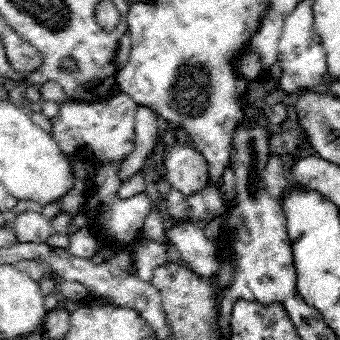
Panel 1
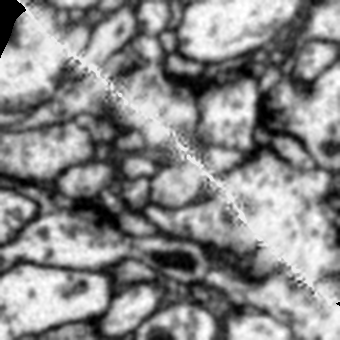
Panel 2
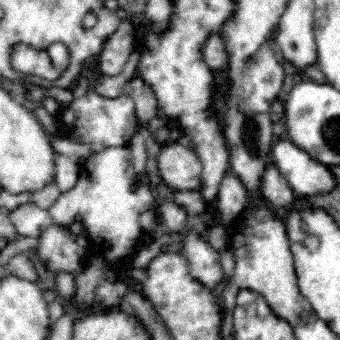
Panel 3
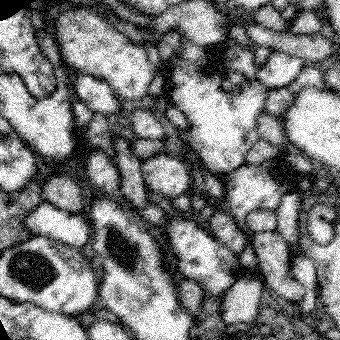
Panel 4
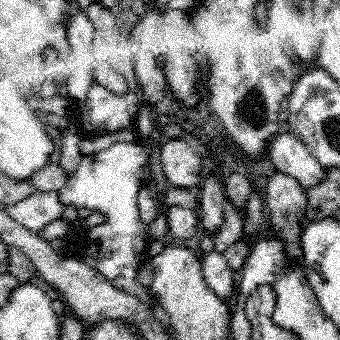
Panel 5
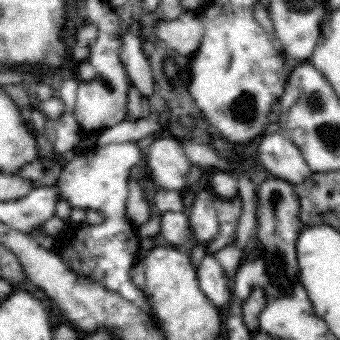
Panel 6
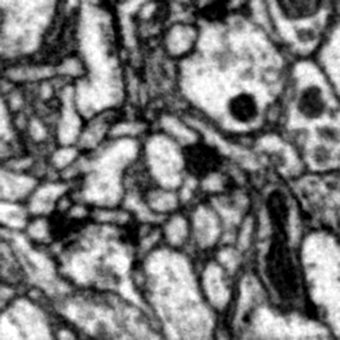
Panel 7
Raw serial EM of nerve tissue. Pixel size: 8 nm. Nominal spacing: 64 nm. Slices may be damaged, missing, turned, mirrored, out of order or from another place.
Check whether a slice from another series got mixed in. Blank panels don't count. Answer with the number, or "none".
none

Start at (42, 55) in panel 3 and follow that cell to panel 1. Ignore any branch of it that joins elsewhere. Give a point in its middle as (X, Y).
(25, 58)

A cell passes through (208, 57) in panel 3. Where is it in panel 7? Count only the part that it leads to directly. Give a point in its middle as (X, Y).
(179, 38)

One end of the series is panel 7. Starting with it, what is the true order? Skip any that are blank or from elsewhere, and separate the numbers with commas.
7, 6, 5, 4, 3, 2, 1

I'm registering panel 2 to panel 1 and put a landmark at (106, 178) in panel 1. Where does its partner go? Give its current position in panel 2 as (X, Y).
(174, 103)

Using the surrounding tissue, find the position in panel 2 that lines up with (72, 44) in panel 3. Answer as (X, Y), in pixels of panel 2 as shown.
(313, 107)

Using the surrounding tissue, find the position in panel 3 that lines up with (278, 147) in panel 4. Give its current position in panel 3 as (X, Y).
(62, 146)

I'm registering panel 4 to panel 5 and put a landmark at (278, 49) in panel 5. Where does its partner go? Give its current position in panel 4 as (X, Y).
(125, 316)

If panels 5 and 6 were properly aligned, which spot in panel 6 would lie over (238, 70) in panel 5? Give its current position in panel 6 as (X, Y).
(231, 73)

